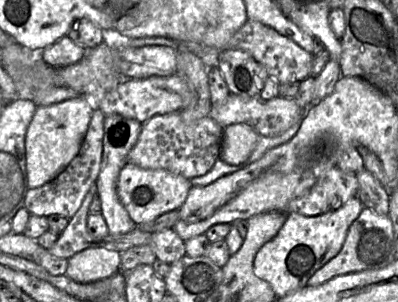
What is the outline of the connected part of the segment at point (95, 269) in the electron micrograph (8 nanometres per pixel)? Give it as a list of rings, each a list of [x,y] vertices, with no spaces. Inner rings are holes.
[[[94,247],[68,259],[66,276],[78,283],[91,283],[108,278],[120,270],[120,252]]]

